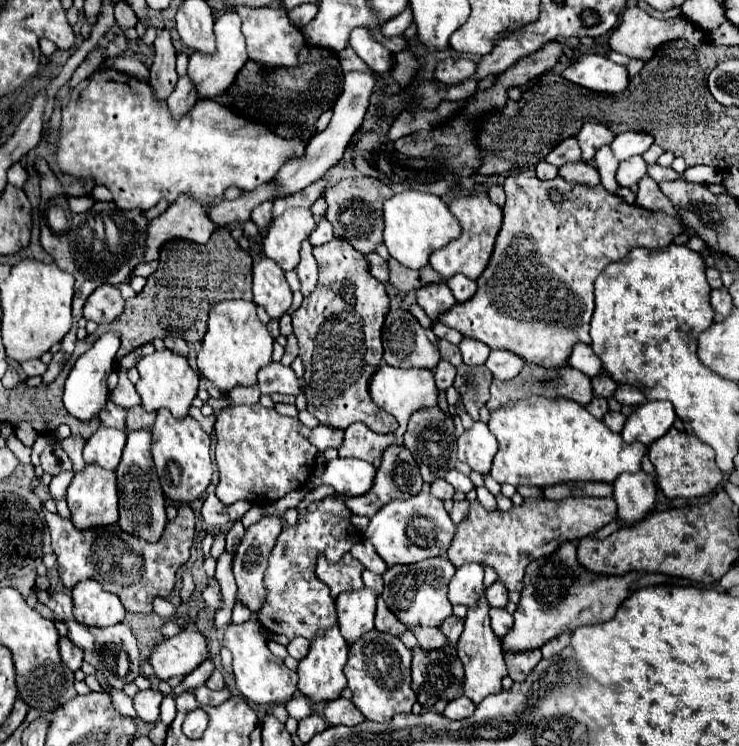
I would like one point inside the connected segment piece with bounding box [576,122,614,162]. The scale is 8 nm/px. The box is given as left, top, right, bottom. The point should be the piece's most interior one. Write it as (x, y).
(592, 136)

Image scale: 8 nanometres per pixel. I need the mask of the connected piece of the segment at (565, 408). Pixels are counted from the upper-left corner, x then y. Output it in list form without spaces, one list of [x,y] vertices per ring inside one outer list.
[[[530,396],[520,402],[510,402],[508,406],[502,406],[500,410],[490,414],[488,422],[490,432],[498,440],[498,452],[492,462],[490,476],[498,484],[512,484],[512,486],[554,486],[564,482],[608,482],[614,484],[616,478],[622,472],[640,472],[642,456],[646,454],[646,446],[642,442],[626,444],[620,438],[620,434],[608,430],[600,420],[596,420],[584,406],[566,400],[566,398],[542,398],[542,396]]]

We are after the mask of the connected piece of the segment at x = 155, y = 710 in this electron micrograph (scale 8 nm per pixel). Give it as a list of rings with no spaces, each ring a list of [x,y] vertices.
[[[142,690],[134,696],[134,708],[138,716],[144,722],[156,722],[160,716],[160,702],[162,702],[162,692],[158,690]]]

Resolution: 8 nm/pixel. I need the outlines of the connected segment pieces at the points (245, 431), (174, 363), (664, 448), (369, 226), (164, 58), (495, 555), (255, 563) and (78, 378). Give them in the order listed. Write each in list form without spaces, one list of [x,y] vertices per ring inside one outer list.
[[[262,404],[230,406],[216,414],[214,432],[216,432],[216,440],[218,440],[216,464],[218,464],[218,474],[220,474],[220,480],[216,486],[216,496],[226,506],[230,506],[238,500],[248,500],[252,504],[272,504],[272,502],[284,498],[290,490],[300,490],[308,484],[308,480],[312,476],[314,454],[318,454],[318,450],[308,440],[310,428],[306,428],[298,418],[280,416],[274,408],[264,408]]]
[[[170,350],[154,352],[144,356],[138,362],[140,380],[136,382],[136,390],[142,398],[142,404],[148,412],[158,412],[160,408],[168,408],[174,418],[186,418],[194,396],[198,394],[198,374],[188,366],[188,360],[180,354],[172,354]]]
[[[670,428],[660,440],[652,442],[648,448],[648,458],[656,468],[660,488],[668,498],[700,498],[717,488],[723,473],[715,463],[714,450],[696,436]]]
[[[364,176],[346,178],[346,180],[338,182],[336,186],[328,188],[324,192],[324,200],[328,204],[326,218],[332,222],[336,238],[350,242],[362,254],[374,252],[376,246],[384,242],[382,240],[382,230],[384,230],[382,202],[392,198],[392,196],[394,196],[394,192],[390,186],[384,186],[382,182],[376,182],[376,180],[364,178]]]
[[[164,28],[156,30],[154,48],[156,48],[156,56],[150,68],[150,86],[154,88],[154,96],[158,100],[166,100],[168,94],[172,94],[172,90],[176,88],[178,74],[174,70],[176,52],[174,52],[170,34]]]
[[[526,498],[520,506],[508,512],[486,512],[478,500],[470,504],[468,516],[458,524],[456,538],[448,550],[448,560],[460,568],[468,562],[494,568],[498,580],[508,592],[522,592],[524,570],[530,562],[554,554],[562,542],[576,542],[594,534],[616,518],[616,502],[612,498],[564,498],[558,502],[546,498]]]
[[[266,516],[266,518],[262,518],[260,522],[252,524],[246,530],[246,534],[244,534],[236,554],[234,554],[232,570],[234,570],[236,584],[238,584],[236,598],[240,602],[244,602],[252,612],[258,612],[260,606],[264,604],[264,570],[268,566],[268,554],[272,552],[272,546],[276,544],[276,538],[278,538],[280,530],[282,530],[282,518],[280,516]]]
[[[116,332],[104,334],[98,342],[94,342],[94,346],[86,354],[82,354],[76,360],[74,368],[70,370],[70,376],[66,380],[66,390],[64,390],[64,406],[66,406],[68,414],[80,422],[90,422],[92,418],[96,418],[108,400],[106,380],[108,380],[108,374],[112,372],[112,362],[118,352],[118,346],[120,346],[118,336],[120,334],[116,334]]]

